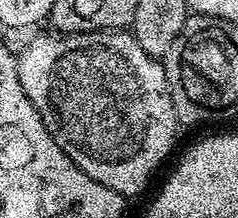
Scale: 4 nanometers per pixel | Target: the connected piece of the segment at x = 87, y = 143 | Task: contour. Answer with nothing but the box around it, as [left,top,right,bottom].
[17,30,179,198]

